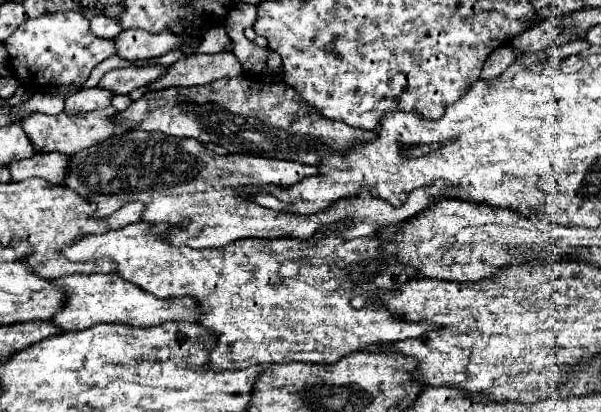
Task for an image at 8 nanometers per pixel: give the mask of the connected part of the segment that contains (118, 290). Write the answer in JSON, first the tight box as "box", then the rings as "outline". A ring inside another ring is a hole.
{"box":[49,274,195,332],"outline":[[[73,274],[73,276],[63,276],[57,280],[51,280],[59,290],[65,294],[65,302],[61,310],[49,320],[53,322],[59,330],[69,332],[69,330],[83,330],[99,322],[125,322],[131,326],[157,326],[169,320],[189,320],[195,322],[195,304],[191,298],[169,298],[169,300],[159,300],[153,294],[147,294],[145,290],[135,288],[133,284],[125,282],[117,274]]]}

